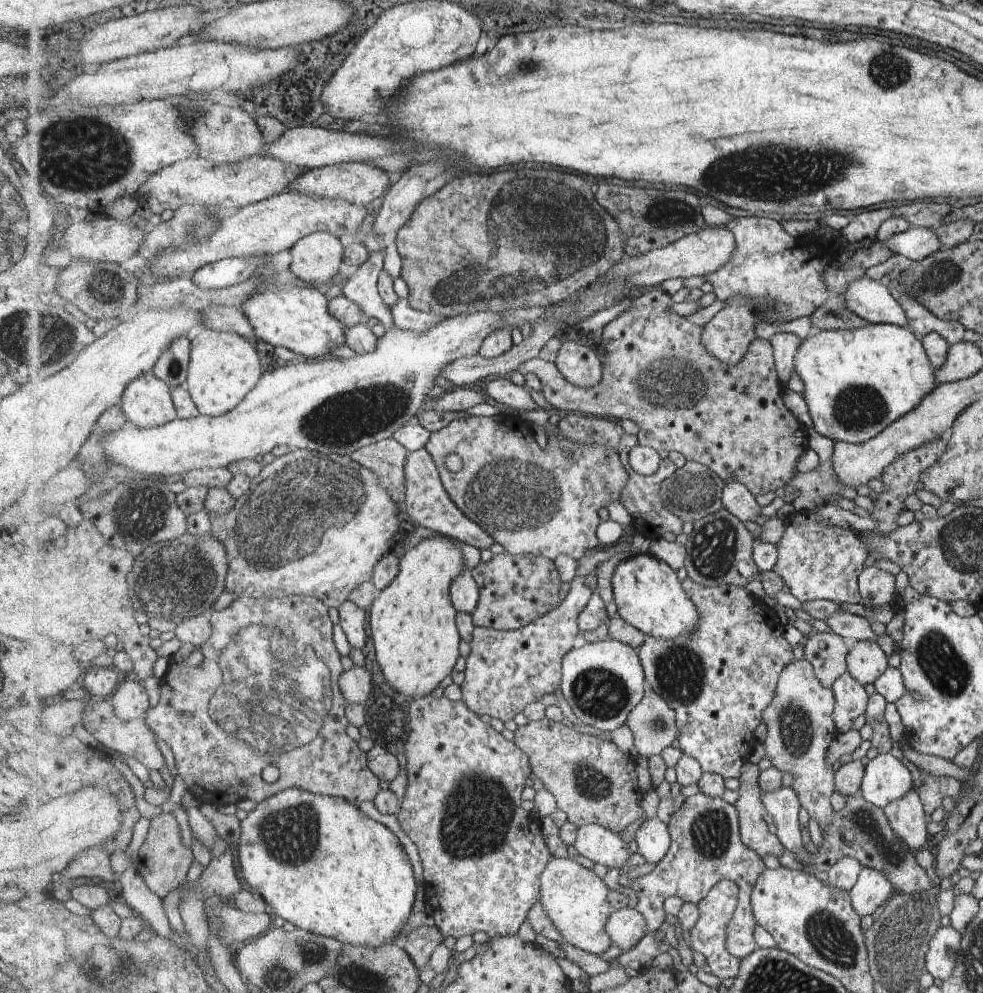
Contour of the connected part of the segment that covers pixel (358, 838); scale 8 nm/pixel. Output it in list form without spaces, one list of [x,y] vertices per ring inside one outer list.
[[[288,789],[283,793],[275,794],[272,798],[257,804],[255,810],[241,817],[241,836],[238,847],[239,861],[241,862],[242,875],[255,893],[267,902],[270,911],[293,925],[306,929],[315,935],[330,937],[345,945],[364,945],[375,949],[389,945],[397,936],[406,930],[409,918],[413,914],[413,906],[417,900],[417,882],[413,874],[413,864],[409,854],[405,852],[399,838],[377,820],[361,813],[356,805],[340,797],[317,795],[302,789]]]

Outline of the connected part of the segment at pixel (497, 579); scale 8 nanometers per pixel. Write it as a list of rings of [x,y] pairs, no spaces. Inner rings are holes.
[[[507,552],[495,554],[489,562],[481,562],[481,565],[473,569],[472,572],[480,587],[479,606],[473,614],[476,627],[517,631],[539,618],[545,617],[563,604],[564,599],[559,599],[559,587],[562,583],[560,572],[556,563],[544,555],[511,555]]]

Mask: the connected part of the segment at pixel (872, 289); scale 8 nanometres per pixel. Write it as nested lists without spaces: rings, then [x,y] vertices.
[[[863,276],[851,282],[842,295],[846,296],[848,308],[869,323],[891,324],[908,329],[905,312],[888,292],[884,280],[878,282]]]

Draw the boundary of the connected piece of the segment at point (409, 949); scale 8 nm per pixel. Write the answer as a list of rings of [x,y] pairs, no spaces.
[[[439,926],[416,927],[407,936],[404,950],[411,958],[417,971],[423,970],[430,964],[435,950],[443,943],[445,936],[440,932]]]

